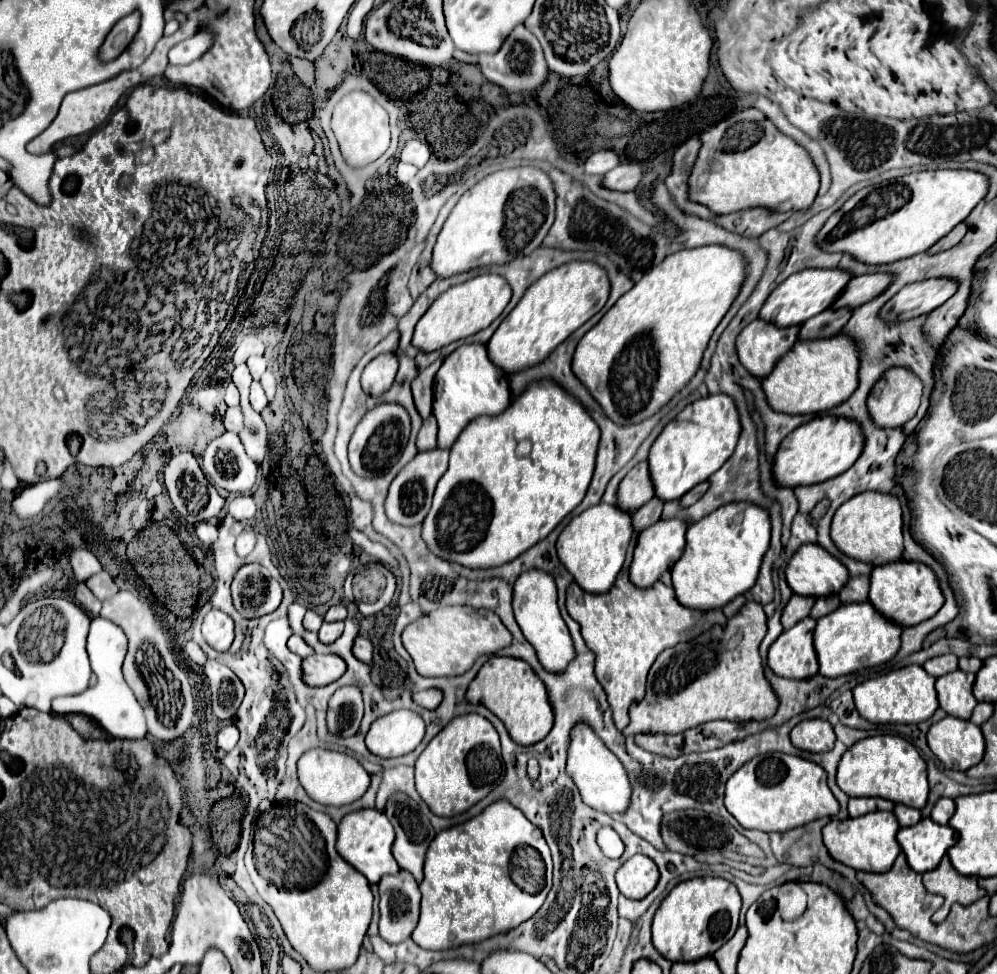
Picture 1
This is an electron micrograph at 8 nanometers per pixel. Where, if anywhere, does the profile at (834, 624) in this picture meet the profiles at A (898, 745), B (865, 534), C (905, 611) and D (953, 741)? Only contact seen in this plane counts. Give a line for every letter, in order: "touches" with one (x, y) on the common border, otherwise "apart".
A: apart
B: apart
C: touches (883, 615)
D: apart

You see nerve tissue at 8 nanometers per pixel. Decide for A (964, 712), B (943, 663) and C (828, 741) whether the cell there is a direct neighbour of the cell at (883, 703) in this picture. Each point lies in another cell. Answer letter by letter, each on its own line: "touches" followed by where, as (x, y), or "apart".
A: touches (936, 693)
B: touches (928, 673)
C: apart

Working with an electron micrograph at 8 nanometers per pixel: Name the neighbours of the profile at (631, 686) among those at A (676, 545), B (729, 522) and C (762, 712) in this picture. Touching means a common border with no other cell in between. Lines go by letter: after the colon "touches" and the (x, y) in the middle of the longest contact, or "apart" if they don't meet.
A: touches (636, 585)
B: touches (681, 603)
C: touches (666, 649)

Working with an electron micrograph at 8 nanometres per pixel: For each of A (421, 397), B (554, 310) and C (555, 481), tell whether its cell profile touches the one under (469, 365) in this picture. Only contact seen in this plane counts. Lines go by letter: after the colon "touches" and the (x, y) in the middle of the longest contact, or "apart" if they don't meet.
A: touches (432, 387)
B: touches (493, 363)
C: touches (477, 418)

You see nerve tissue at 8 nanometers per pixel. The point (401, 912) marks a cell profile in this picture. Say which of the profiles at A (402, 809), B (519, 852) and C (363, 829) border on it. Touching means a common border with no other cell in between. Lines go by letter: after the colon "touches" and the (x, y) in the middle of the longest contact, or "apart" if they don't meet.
A: touches (411, 875)
B: touches (419, 912)
C: touches (390, 874)

